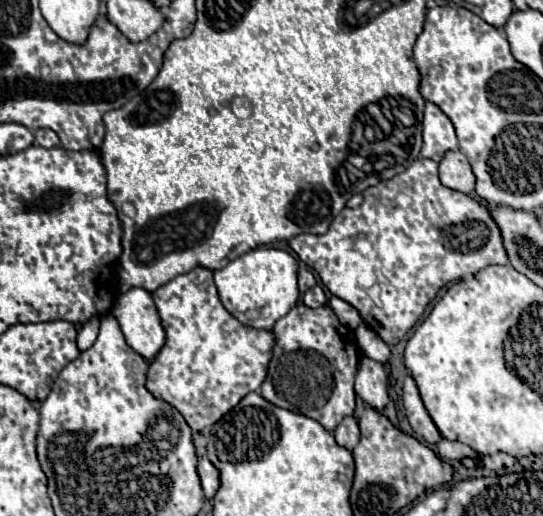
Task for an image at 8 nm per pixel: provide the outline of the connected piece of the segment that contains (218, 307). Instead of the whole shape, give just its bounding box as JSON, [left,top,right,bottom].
[148,268,274,432]

